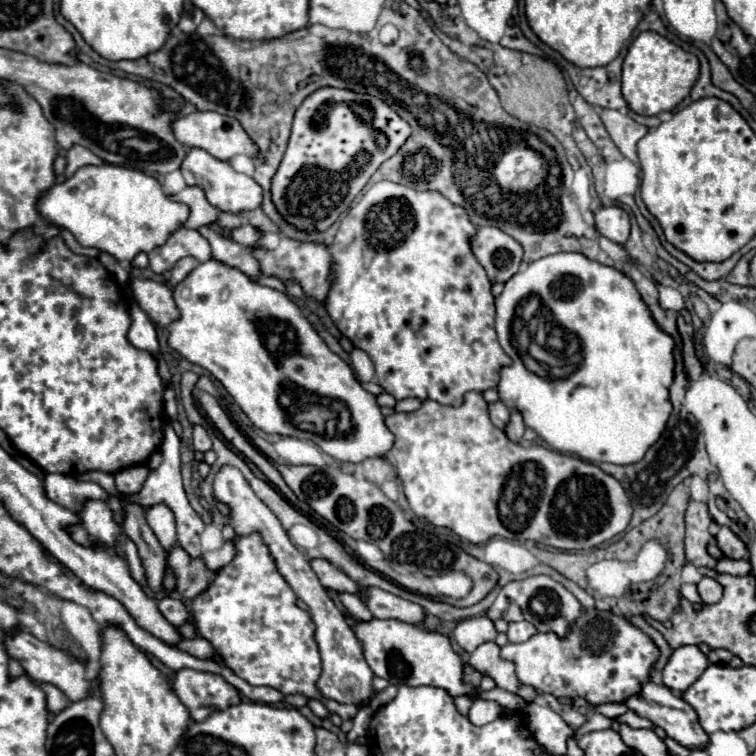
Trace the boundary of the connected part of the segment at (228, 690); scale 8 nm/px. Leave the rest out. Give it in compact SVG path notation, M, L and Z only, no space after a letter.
M182 668L174 672L174 678L170 682L172 690L196 722L208 718L214 710L224 710L240 704L238 690L232 688L222 676L210 672Z

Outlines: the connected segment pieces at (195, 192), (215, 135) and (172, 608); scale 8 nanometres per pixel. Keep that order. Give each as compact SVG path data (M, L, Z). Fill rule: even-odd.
M184 188L182 192L178 194L172 194L172 200L178 200L178 202L184 202L190 206L190 218L188 218L188 228L194 228L198 230L200 226L210 226L210 224L216 224L218 222L218 214L220 210L212 204L208 204L204 192L200 188Z
M194 110L190 114L184 114L184 116L178 116L174 122L172 122L172 130L174 130L174 136L178 142L182 142L184 146L196 146L196 148L202 148L206 150L208 154L216 156L218 160L228 160L236 154L246 154L246 156L256 156L256 146L252 144L252 140L248 138L248 134L242 130L240 122L236 118L230 118L230 116L224 116L224 114L218 114L218 112L202 112L202 110Z
M164 596L164 598L160 600L158 610L160 610L162 616L164 616L170 624L174 624L174 626L180 626L180 624L184 624L184 620L188 620L188 610L186 610L186 606L184 606L180 600L174 600L174 598L170 598L170 596Z

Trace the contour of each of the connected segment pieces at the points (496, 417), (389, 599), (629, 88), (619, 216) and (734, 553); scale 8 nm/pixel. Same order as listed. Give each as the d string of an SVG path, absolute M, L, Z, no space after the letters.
M498 400L494 404L488 404L488 416L490 416L490 420L492 420L494 426L504 428L508 424L508 420L510 420L510 410Z
M364 588L364 594L366 606L376 618L408 620L410 624L422 624L424 620L424 610L418 604L412 604L410 600L392 596L390 592L384 592L380 588Z
M640 32L628 48L622 64L622 96L630 110L642 116L656 116L678 106L692 90L698 78L700 62L694 54L668 42L658 32Z
M618 206L600 208L596 212L596 230L608 240L624 244L630 234L630 218Z
M720 526L718 534L716 534L716 542L718 542L718 548L724 552L726 558L732 558L732 560L740 560L740 558L746 558L748 556L748 550L746 546L740 542L740 538L736 534L732 534L730 528L726 526Z

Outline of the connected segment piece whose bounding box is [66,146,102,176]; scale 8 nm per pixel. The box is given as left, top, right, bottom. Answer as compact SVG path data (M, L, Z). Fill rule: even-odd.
M72 146L68 150L68 154L66 154L66 160L68 160L68 164L66 164L66 176L72 176L72 172L76 172L82 166L102 164L102 160L96 154L92 154L92 152L88 152L88 148L80 148L80 146Z

